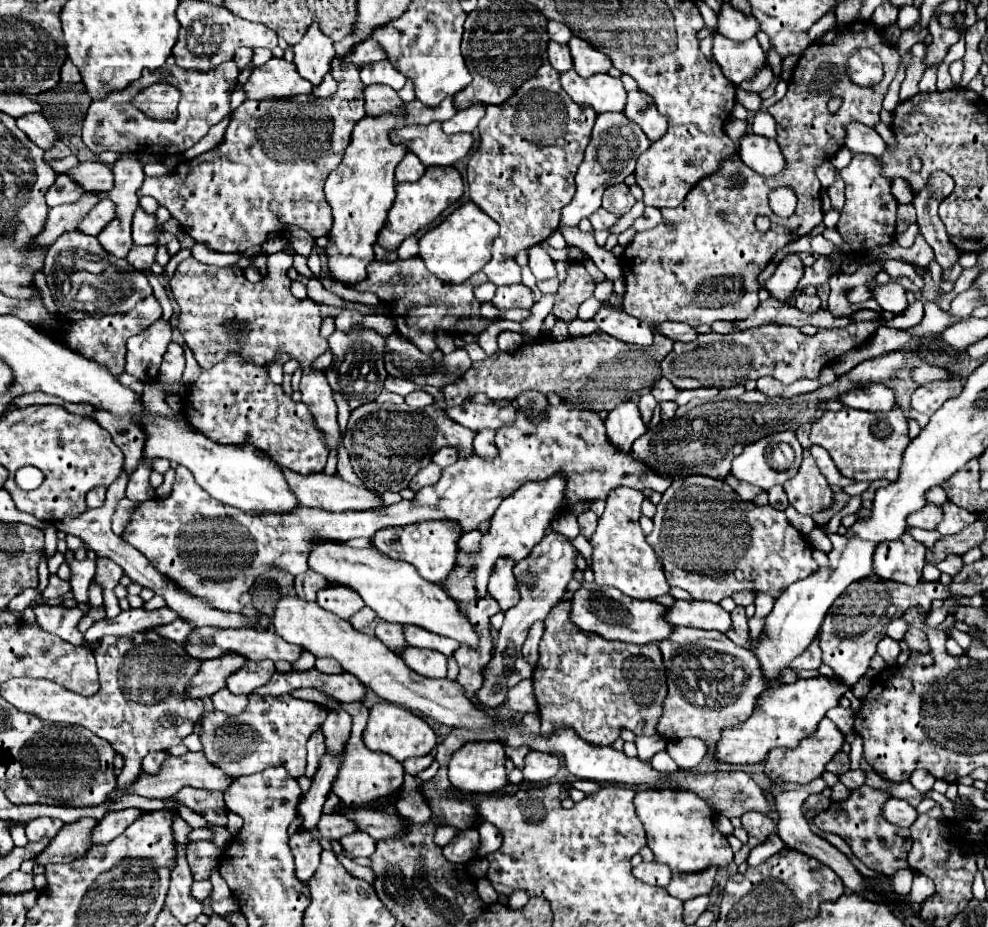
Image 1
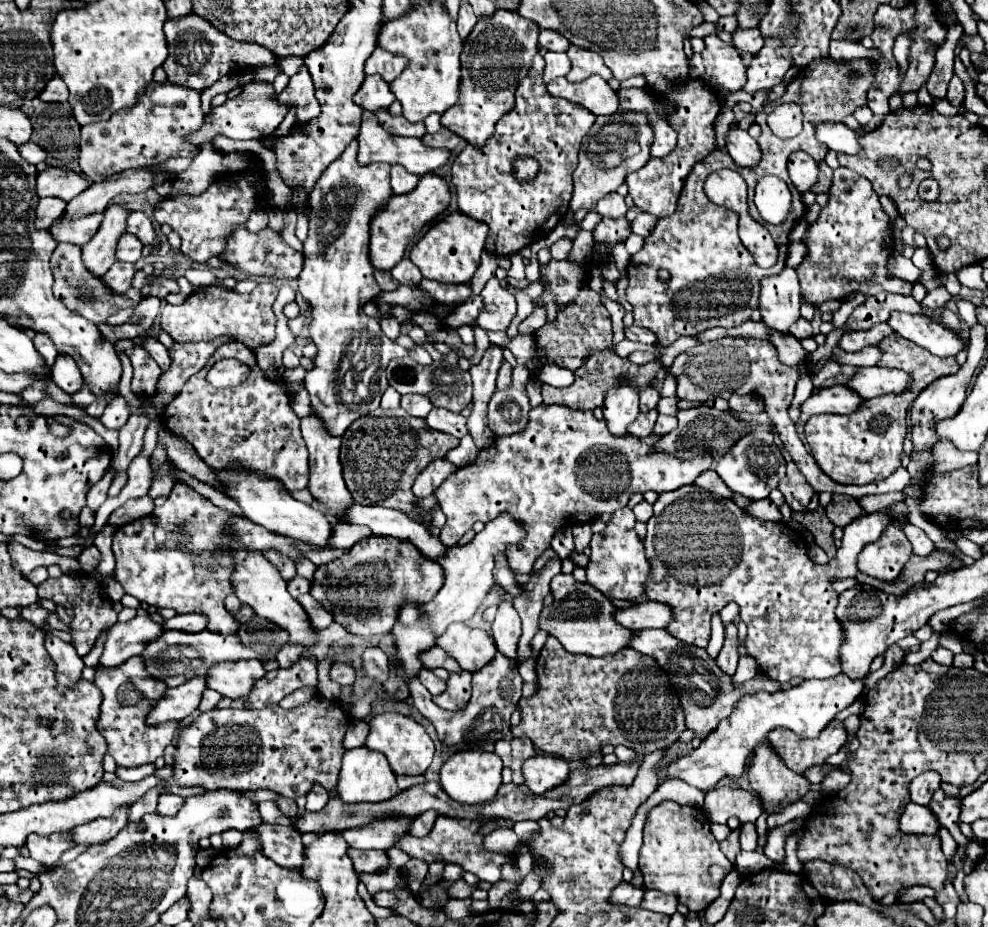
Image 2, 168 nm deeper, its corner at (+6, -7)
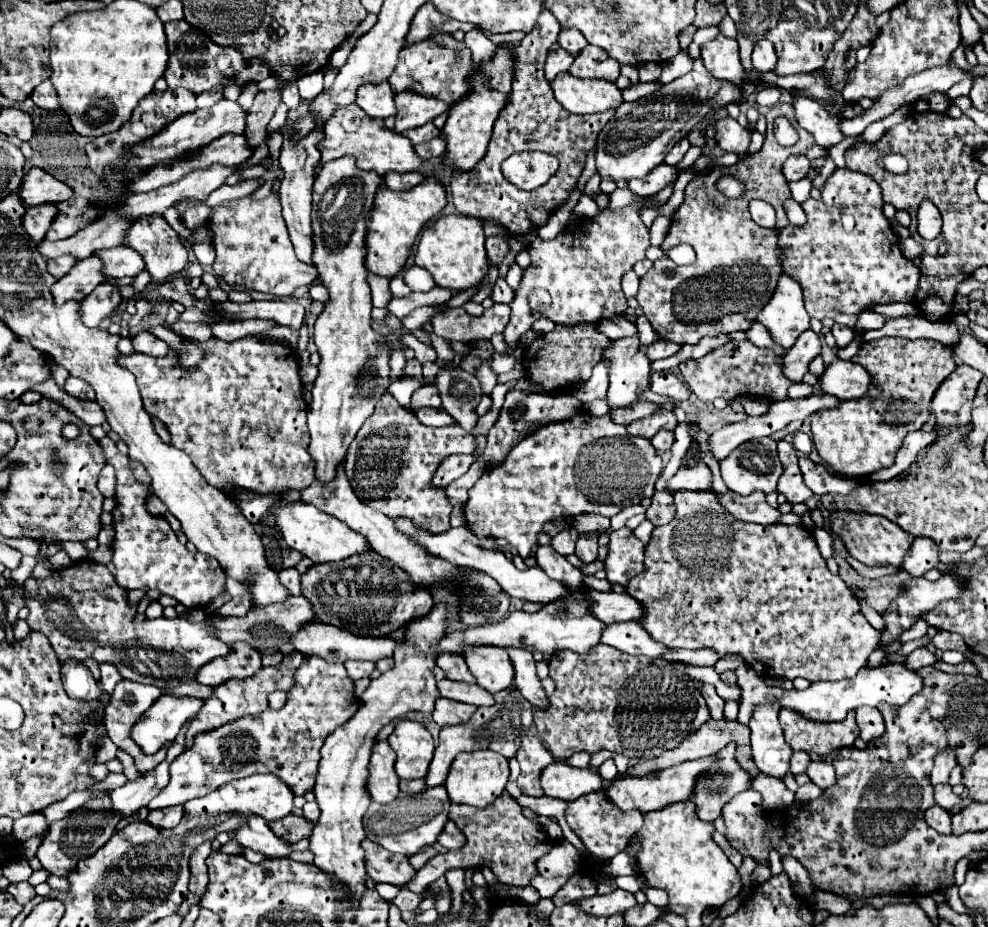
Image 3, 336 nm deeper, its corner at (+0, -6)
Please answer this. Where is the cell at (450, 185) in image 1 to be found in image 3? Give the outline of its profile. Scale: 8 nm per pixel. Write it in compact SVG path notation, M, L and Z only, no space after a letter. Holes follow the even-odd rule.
M425 179L419 183L419 187L413 187L411 191L393 193L387 187L381 187L375 193L375 203L371 211L371 219L367 223L367 255L365 255L365 267L381 277L395 277L403 271L407 257L411 253L411 247L423 229L427 221L431 221L435 215L441 213L445 207L445 189L435 179Z

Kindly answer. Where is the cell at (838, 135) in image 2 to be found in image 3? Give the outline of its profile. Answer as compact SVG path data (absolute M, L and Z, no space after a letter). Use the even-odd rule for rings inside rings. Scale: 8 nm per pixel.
M797 97L793 101L793 107L795 107L795 119L799 127L809 131L821 147L829 149L843 139L839 131L839 117L829 115L819 103L807 97Z

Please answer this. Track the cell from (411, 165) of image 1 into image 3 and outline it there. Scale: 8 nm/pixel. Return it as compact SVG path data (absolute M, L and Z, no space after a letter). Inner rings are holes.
M417 171L411 173L389 173L385 175L385 187L391 191L409 191L423 181L423 175Z

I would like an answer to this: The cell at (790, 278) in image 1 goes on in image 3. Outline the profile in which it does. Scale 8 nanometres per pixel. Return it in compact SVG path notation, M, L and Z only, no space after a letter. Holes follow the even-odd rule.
M781 275L775 295L759 311L755 321L771 333L779 347L791 349L795 339L809 329L809 315L803 307L801 285L787 275Z

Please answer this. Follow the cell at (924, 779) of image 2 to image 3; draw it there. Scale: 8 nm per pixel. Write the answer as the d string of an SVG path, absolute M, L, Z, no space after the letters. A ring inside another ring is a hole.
M951 749L949 751L939 751L933 761L935 761L935 767L933 767L933 773L931 773L931 783L933 785L947 783L951 769L957 765L955 751L951 751Z

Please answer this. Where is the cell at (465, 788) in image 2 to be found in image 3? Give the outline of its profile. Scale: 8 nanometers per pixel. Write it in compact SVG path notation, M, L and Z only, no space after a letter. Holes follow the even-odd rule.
M481 749L475 753L459 753L459 757L455 757L455 763L451 763L445 787L447 787L449 799L453 803L483 809L483 807L491 805L503 793L507 781L509 781L507 759L491 749Z

